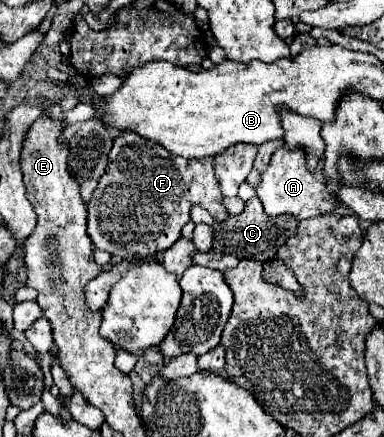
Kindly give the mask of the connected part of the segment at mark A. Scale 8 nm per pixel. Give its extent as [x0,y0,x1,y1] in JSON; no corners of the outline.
[257,145,339,219]

